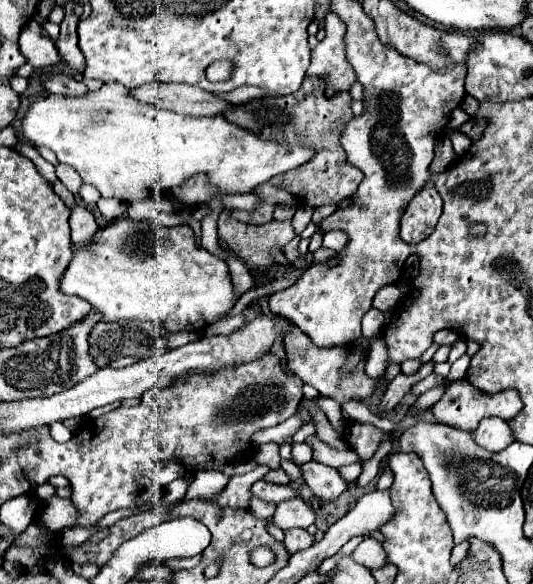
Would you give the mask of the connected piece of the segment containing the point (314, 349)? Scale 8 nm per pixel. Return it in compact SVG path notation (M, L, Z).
M295 324L285 334L285 350L287 350L287 358L289 358L289 370L295 376L299 376L303 382L307 382L313 388L317 388L321 396L329 396L341 406L345 402L349 402L349 400L365 400L365 398L369 398L379 386L377 380L367 376L367 372L365 372L365 358L353 370L349 370L349 372L343 370L343 366L345 366L345 362L347 362L347 358L351 354L349 348L355 350L353 344L349 344L349 346L333 346L333 348L319 348Z

